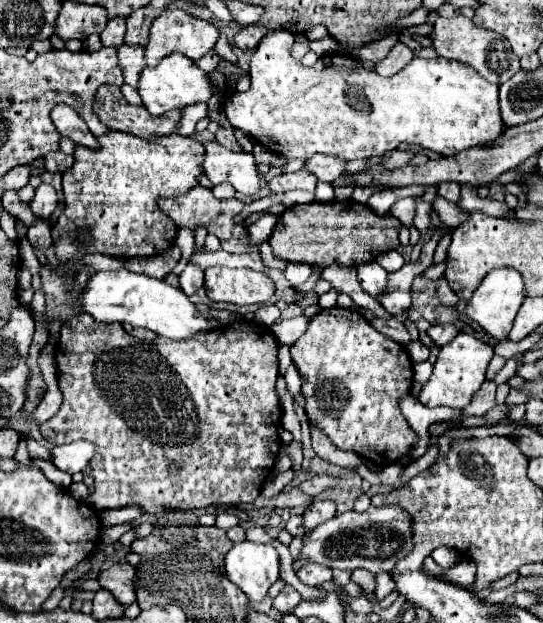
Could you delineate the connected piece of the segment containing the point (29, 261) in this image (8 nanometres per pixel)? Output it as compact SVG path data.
M22 237L20 239L20 259L22 259L22 265L30 269L32 277L36 277L38 271L40 271L40 261L38 261L32 245L28 243L28 237Z

